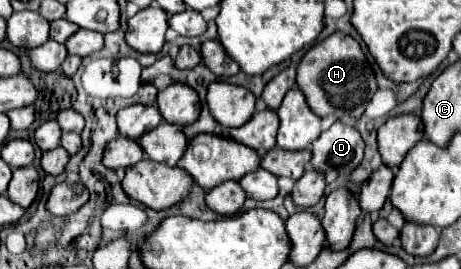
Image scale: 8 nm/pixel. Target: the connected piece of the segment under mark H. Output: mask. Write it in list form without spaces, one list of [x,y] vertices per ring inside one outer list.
[[[334,32],[326,40],[314,44],[302,58],[296,76],[298,88],[304,92],[308,106],[320,116],[334,116],[336,120],[358,120],[374,92],[378,90],[376,74],[366,60],[360,44],[344,34]]]

